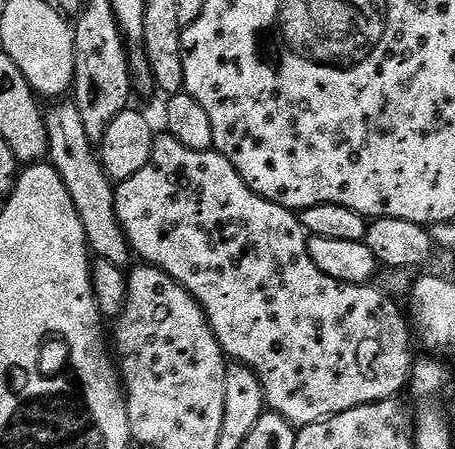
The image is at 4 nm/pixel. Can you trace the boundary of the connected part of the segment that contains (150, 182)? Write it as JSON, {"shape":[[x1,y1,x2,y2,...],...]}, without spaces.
{"shape":[[163,133,156,138,155,144,153,145,153,153,151,154,151,160,149,165,145,165,145,169,141,169,138,173,133,173,133,177,129,177,125,182,118,184,115,187,115,216,117,221,121,225,121,229,125,233,125,237,129,241,132,252,136,256,139,255,144,264,160,267,165,273,169,273,169,277,173,277,179,282,181,286,191,294,194,299,197,300,203,307,205,317,209,321,209,325,213,329,213,333,217,337,217,341,221,345,224,355,227,356,228,360,243,363,249,369,253,369,253,373,257,373,257,381,261,381,261,389,263,390,263,398,266,406,272,411,276,411,281,417,285,417,290,423,294,423,296,428,308,427,310,423,320,423,322,419,328,419,333,417,337,413,345,413,349,409,357,409,361,405,369,405,370,403,380,403,386,399,394,399,400,393,399,390,408,386,411,377,411,364,413,362,413,354,411,355,411,339,413,343,413,335,409,330,409,319,406,314,403,315,399,312,399,307,390,299,387,295,382,295,381,292,375,288,375,285,360,285,357,283,338,283,333,277,329,277,325,273,321,273,321,269,317,269,317,265,313,265,313,261,309,257,307,252,307,240,309,238,307,231,299,224,298,214,289,209,285,209,281,205,277,205,273,201,269,201,265,197,255,195,250,189,249,185,245,185,245,181,237,173,237,169,233,169,233,165,228,161,226,157,219,154,218,151,210,149,207,151,194,151,193,149,187,149,185,145,181,145,181,142,175,140,172,135]]}

